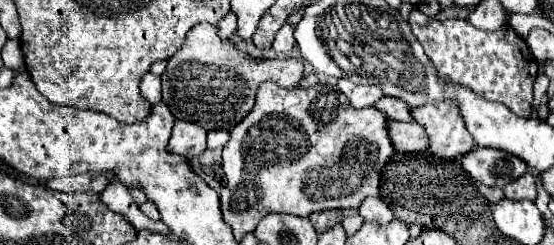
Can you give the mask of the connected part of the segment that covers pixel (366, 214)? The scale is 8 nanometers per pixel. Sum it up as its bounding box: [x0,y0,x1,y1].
[359,197,395,225]

